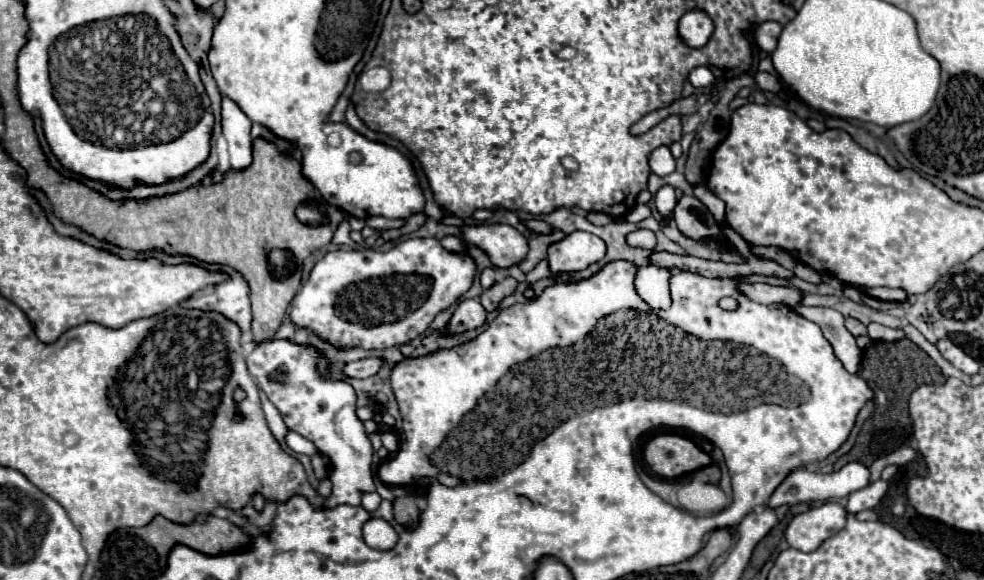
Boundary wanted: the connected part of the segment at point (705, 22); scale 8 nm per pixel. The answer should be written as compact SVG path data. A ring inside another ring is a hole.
M701 9L687 11L679 21L679 37L691 49L699 49L707 45L713 29L715 27L713 27L711 17Z

